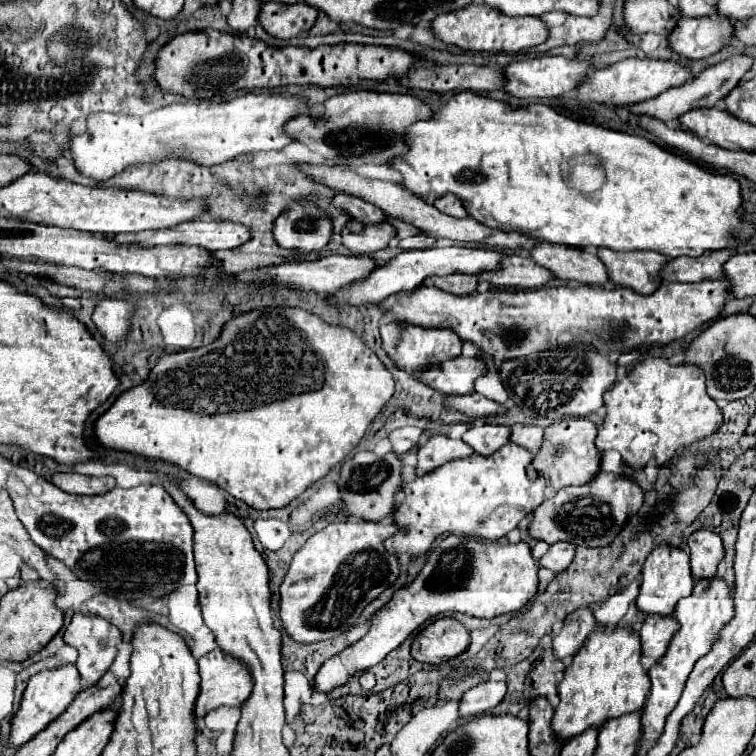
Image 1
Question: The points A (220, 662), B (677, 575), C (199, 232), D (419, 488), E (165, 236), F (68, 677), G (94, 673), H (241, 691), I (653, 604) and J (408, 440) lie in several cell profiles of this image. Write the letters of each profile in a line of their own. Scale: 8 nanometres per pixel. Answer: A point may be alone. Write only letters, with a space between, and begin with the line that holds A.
A H
B I
C E
D
F
G
J

